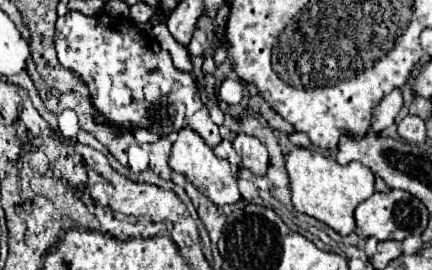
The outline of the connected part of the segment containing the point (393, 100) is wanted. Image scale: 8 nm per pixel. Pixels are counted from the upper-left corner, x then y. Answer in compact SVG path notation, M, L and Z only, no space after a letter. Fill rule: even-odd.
M395 89L395 91L391 91L389 95L385 95L385 97L377 103L377 107L373 109L371 127L373 127L375 131L383 131L385 127L393 125L393 121L395 121L395 117L397 117L397 113L399 113L401 107L403 107L403 97L401 97L401 91Z

